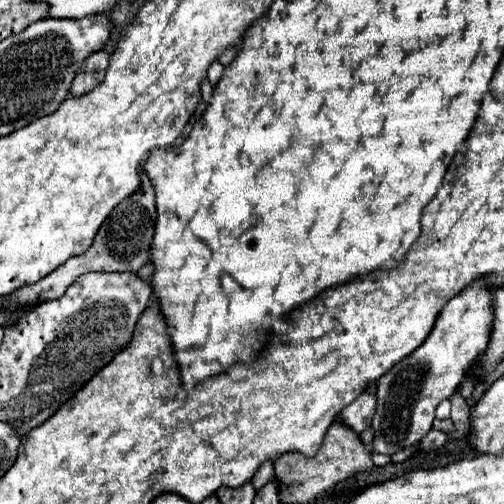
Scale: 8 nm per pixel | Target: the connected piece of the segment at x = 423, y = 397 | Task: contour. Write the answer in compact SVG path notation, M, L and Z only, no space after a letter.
M474 281L466 287L442 309L428 339L392 367L382 379L378 379L378 405L372 419L374 453L394 455L416 445L432 429L434 409L438 403L456 391L462 377L470 371L476 355L488 347L492 331L492 293L494 291L482 281Z

